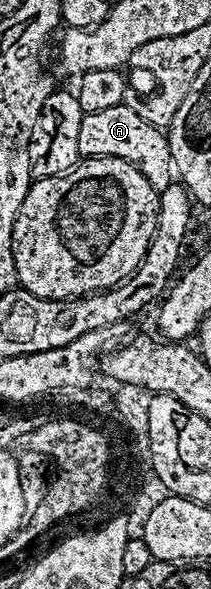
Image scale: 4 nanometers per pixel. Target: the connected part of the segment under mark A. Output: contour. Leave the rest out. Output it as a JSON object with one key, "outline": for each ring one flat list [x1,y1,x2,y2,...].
{"outline":[[129,106,103,109,90,115,82,114,79,125,79,153,82,157,119,157,135,165,135,169,139,169,139,173,143,173,143,177,147,177,147,181,151,181,151,185,159,193,167,189,167,185,175,179,175,168,166,132,143,121,143,117,139,117,137,107]]}

